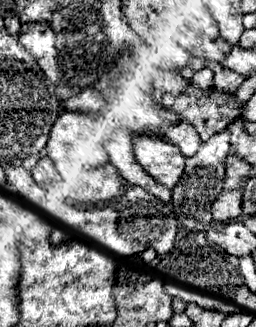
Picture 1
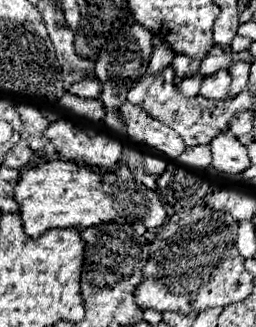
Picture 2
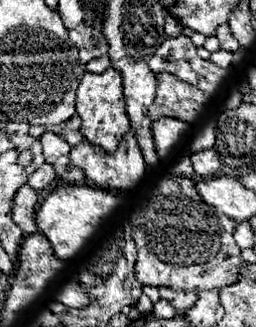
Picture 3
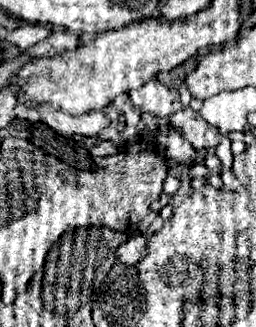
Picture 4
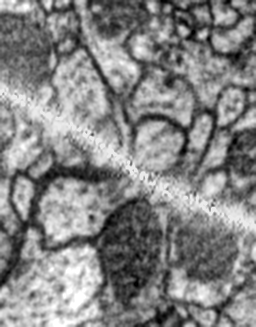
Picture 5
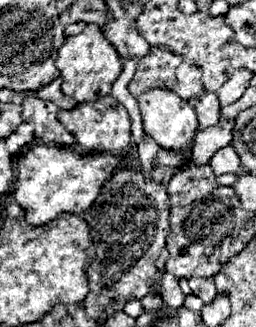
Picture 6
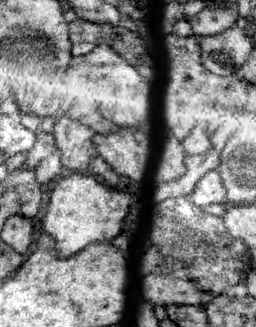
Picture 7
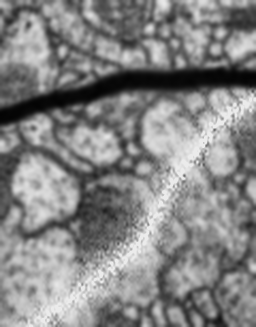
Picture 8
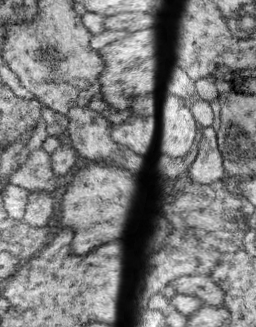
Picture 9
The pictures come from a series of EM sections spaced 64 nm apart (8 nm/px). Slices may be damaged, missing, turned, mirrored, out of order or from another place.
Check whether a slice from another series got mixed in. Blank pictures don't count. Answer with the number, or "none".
4

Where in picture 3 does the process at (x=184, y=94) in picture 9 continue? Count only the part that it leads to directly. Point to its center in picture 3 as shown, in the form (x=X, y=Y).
(x=180, y=100)

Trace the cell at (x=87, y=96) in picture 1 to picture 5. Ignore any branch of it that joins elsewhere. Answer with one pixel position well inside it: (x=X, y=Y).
(x=69, y=44)

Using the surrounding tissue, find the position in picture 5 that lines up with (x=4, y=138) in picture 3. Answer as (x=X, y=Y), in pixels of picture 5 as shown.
(x=1, y=128)

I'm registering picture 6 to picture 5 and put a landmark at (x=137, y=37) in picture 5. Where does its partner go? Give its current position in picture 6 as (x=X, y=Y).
(x=146, y=18)

